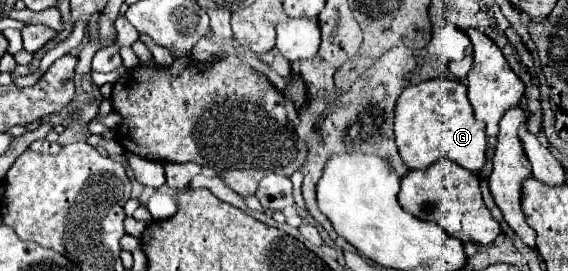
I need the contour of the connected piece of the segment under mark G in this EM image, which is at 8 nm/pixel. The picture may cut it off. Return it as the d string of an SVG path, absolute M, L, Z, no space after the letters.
M434 78L408 86L396 102L396 146L410 170L424 170L440 158L450 158L470 172L480 172L486 162L484 124L474 118L466 86L452 78Z

